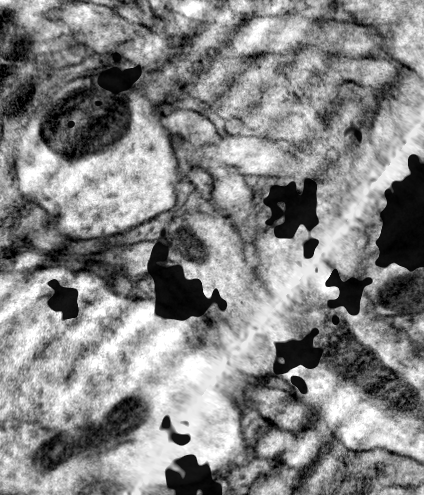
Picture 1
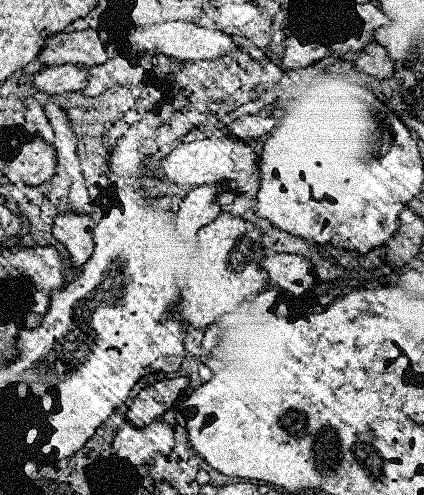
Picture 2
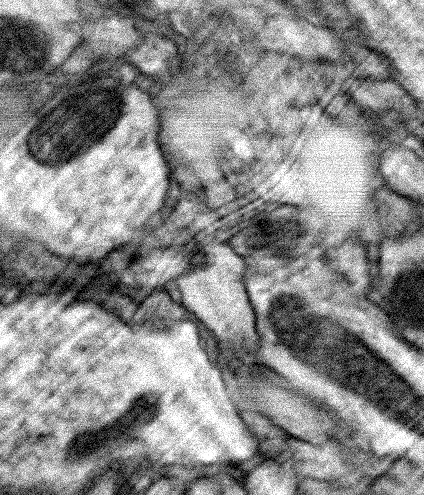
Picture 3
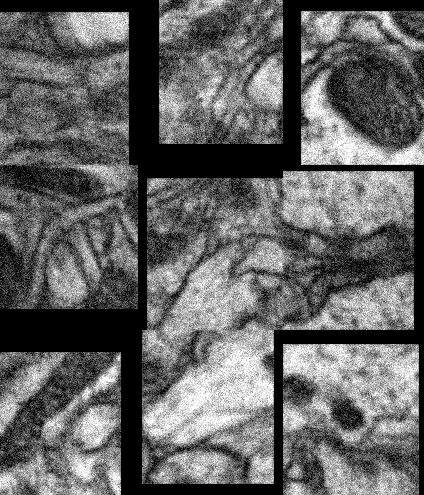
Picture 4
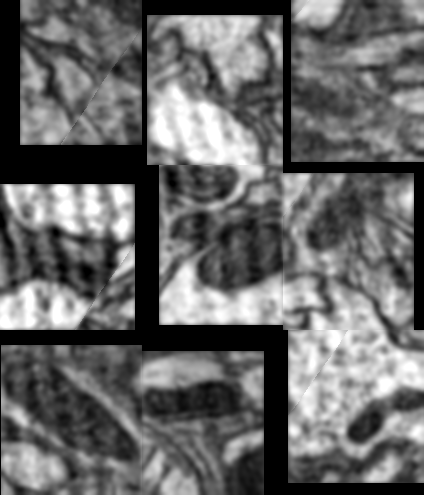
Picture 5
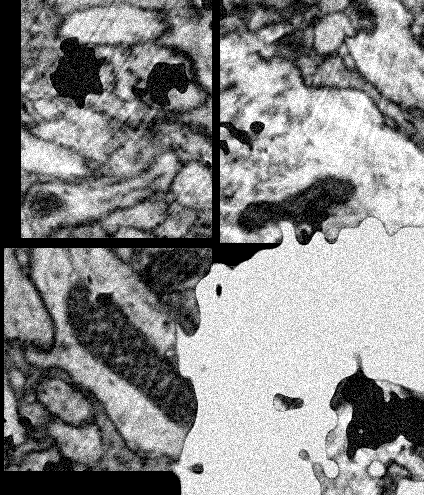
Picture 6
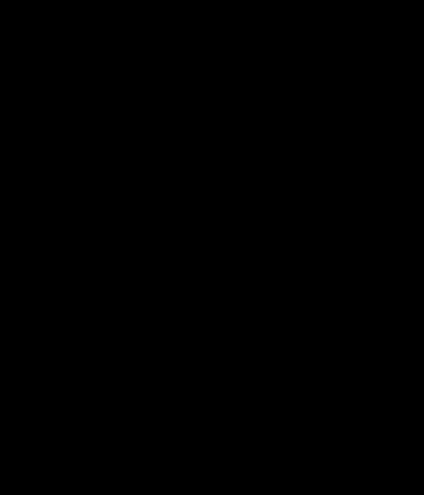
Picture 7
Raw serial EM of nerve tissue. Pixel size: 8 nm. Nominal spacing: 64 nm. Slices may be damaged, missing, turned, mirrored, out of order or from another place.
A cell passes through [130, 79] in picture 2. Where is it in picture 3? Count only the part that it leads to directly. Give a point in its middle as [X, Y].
[335, 78]

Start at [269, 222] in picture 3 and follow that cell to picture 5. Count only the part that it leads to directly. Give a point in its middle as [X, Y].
[397, 296]

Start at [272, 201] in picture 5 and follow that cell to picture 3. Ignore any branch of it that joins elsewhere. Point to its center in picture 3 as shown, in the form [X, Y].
[81, 60]

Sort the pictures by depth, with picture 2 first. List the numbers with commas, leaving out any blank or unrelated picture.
2, 1, 6, 3, 4, 5

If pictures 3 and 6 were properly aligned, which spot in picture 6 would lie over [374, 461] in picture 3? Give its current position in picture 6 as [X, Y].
[139, 456]

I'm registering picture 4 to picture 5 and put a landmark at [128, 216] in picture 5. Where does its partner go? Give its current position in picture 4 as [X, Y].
[319, 209]

